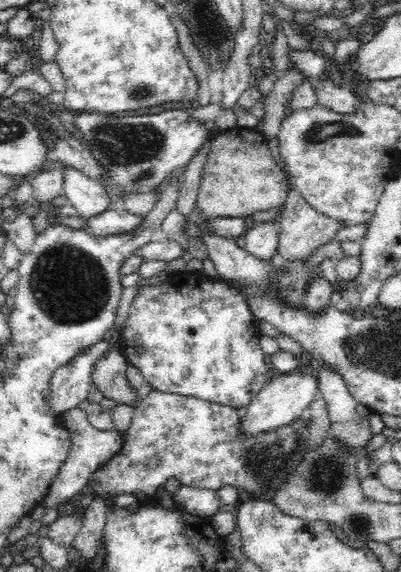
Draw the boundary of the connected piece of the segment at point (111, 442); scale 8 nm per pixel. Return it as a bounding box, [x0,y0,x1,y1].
[41,407,124,518]

